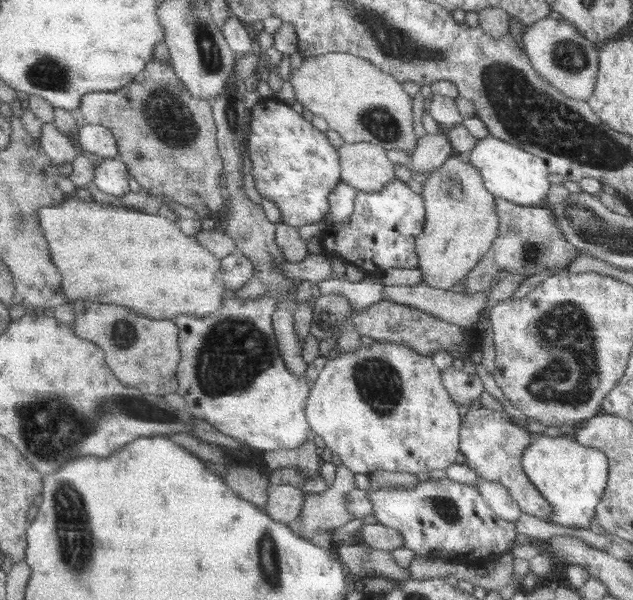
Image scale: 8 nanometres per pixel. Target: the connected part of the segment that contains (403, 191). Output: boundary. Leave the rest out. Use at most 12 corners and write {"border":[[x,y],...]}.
{"border":[[358,191],[327,253],[365,274],[419,268],[423,194]]}

